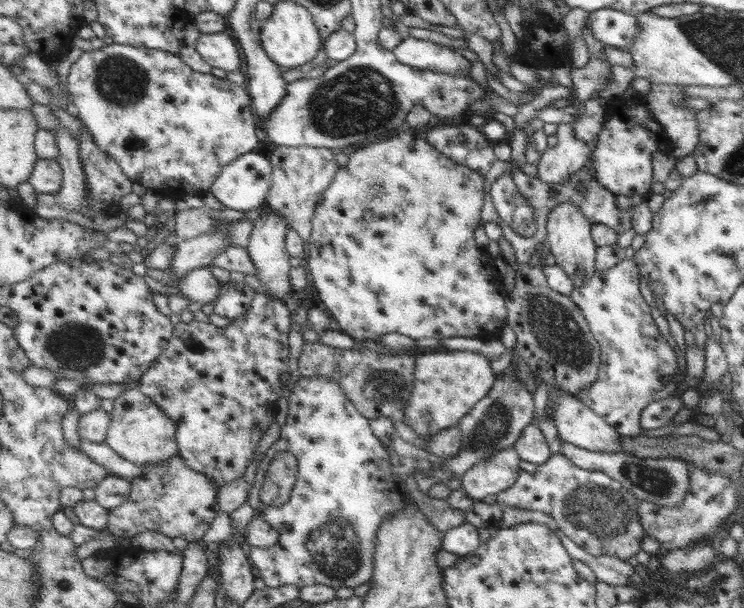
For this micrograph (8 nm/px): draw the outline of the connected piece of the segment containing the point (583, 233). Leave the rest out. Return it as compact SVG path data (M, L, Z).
M572 202L558 204L558 207L555 207L548 216L547 241L551 248L551 255L554 256L556 264L573 280L576 287L585 286L598 271L599 246L591 234L593 226L594 224L589 222L583 209Z

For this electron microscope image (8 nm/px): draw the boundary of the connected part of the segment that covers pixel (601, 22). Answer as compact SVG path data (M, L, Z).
M601 9L588 16L592 33L605 46L617 47L626 51L637 34L635 17L614 9Z

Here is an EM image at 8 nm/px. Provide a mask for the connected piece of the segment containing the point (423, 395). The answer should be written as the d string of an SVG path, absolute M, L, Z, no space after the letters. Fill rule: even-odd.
M477 351L471 352L435 352L416 356L415 382L410 404L404 408L403 422L424 441L450 427L457 427L463 417L475 408L482 398L490 393L495 384L495 373L490 359Z

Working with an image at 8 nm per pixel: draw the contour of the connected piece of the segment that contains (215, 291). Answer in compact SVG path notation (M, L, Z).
M207 267L195 268L189 271L183 278L179 278L179 295L189 301L199 304L217 303L222 283L209 271Z

